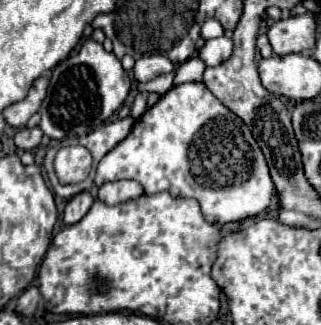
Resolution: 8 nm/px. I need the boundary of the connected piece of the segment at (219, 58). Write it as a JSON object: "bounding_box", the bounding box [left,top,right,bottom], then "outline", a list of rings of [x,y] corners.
{"bounding_box":[198,36,232,66],"outline":[[[222,36],[216,40],[208,40],[204,48],[198,52],[198,56],[206,62],[206,66],[218,66],[224,60],[228,60],[232,54],[232,40]]]}

